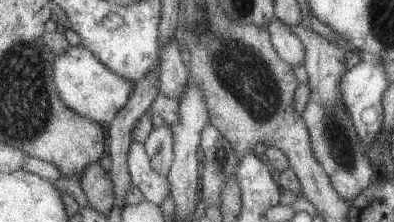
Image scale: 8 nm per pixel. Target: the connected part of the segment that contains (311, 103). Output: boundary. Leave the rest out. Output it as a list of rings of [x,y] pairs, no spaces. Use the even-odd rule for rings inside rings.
[[[310,28],[305,31],[297,30],[297,38],[301,41],[305,53],[302,65],[308,75],[307,83],[310,86],[310,97],[300,116],[308,132],[314,159],[325,171],[332,189],[349,206],[353,199],[368,187],[372,177],[377,175],[377,169],[363,156],[362,143],[339,98],[338,80],[346,71],[343,67],[343,55],[350,49],[350,44],[340,37],[338,32],[334,33],[339,37],[337,45],[328,43]]]

